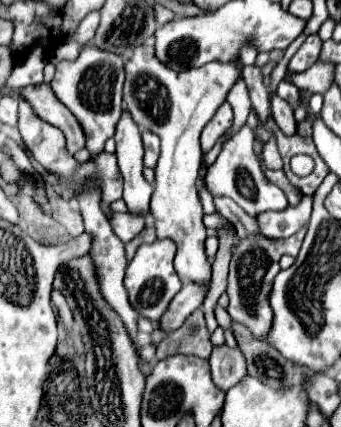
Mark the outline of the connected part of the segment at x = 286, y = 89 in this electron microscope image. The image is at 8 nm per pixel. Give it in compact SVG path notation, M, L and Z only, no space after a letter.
M285 80L279 84L279 88L277 88L277 94L279 94L281 98L285 98L287 102L291 102L293 106L297 106L297 104L299 104L299 90L297 90L293 84L285 82Z

